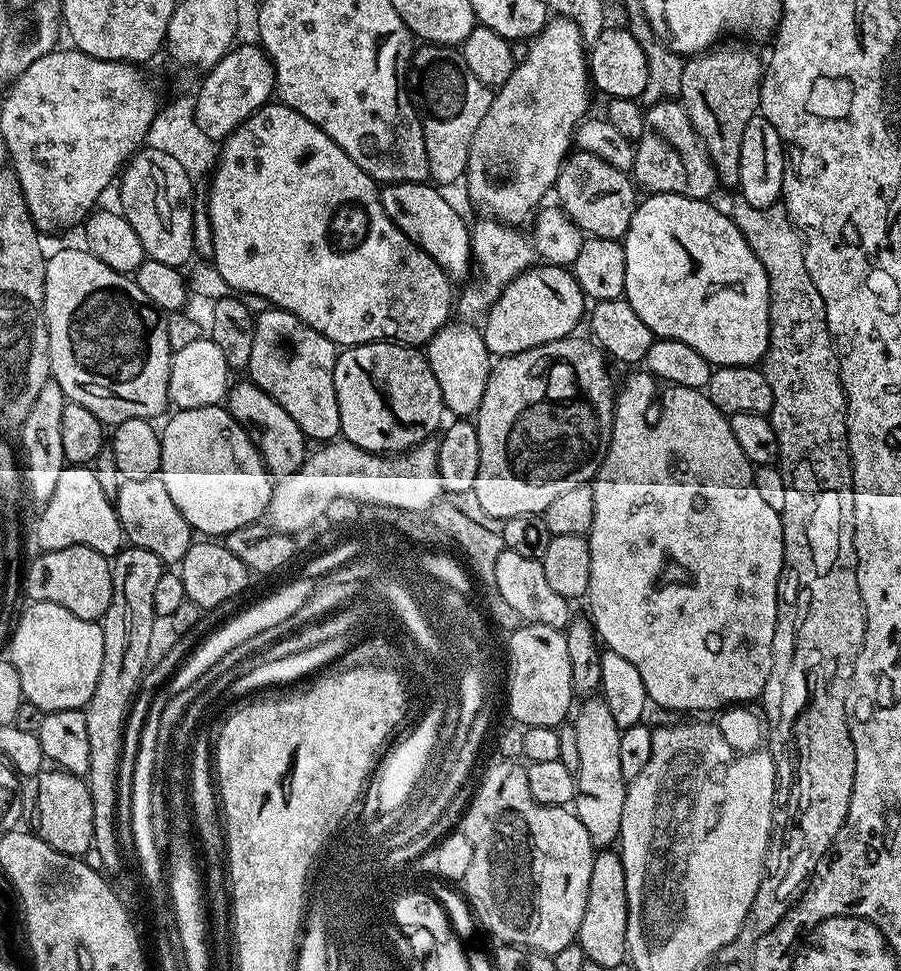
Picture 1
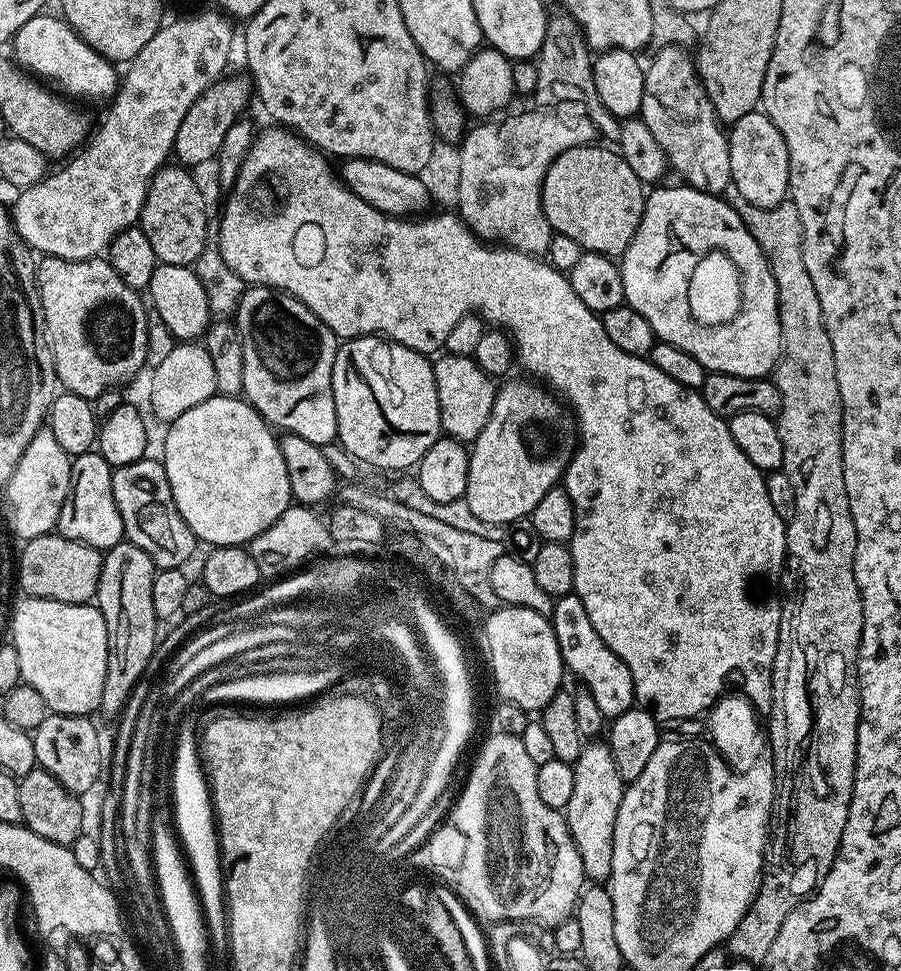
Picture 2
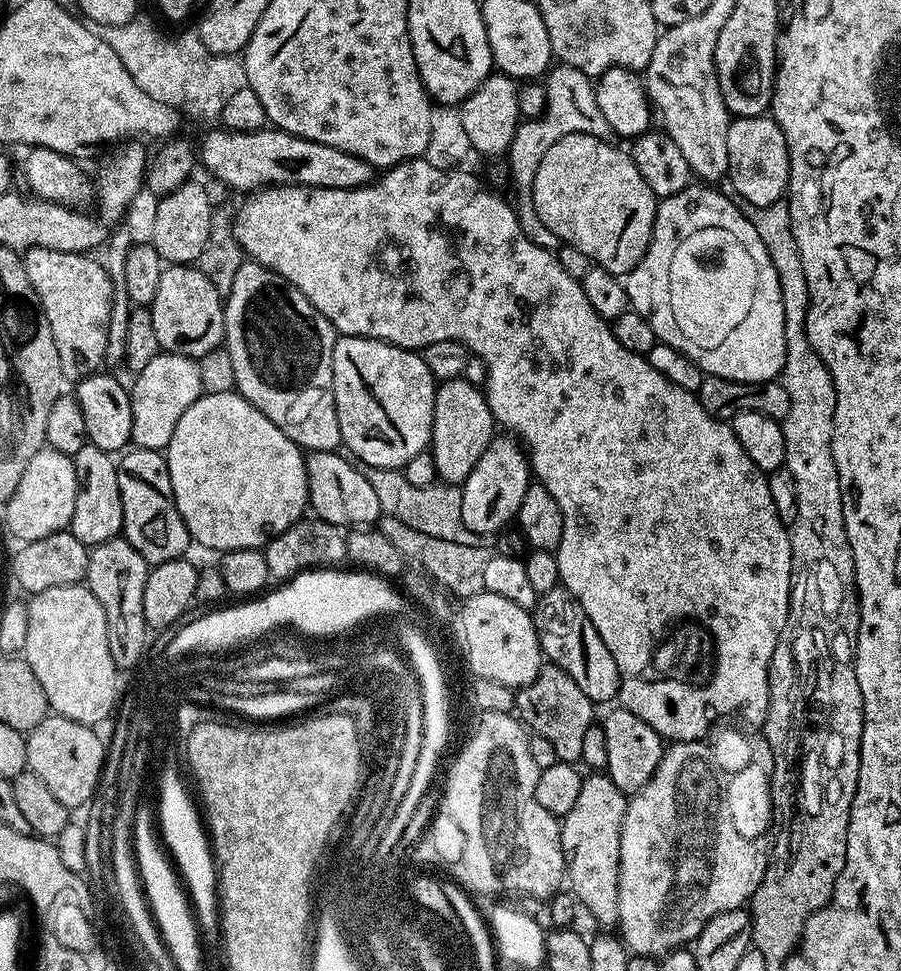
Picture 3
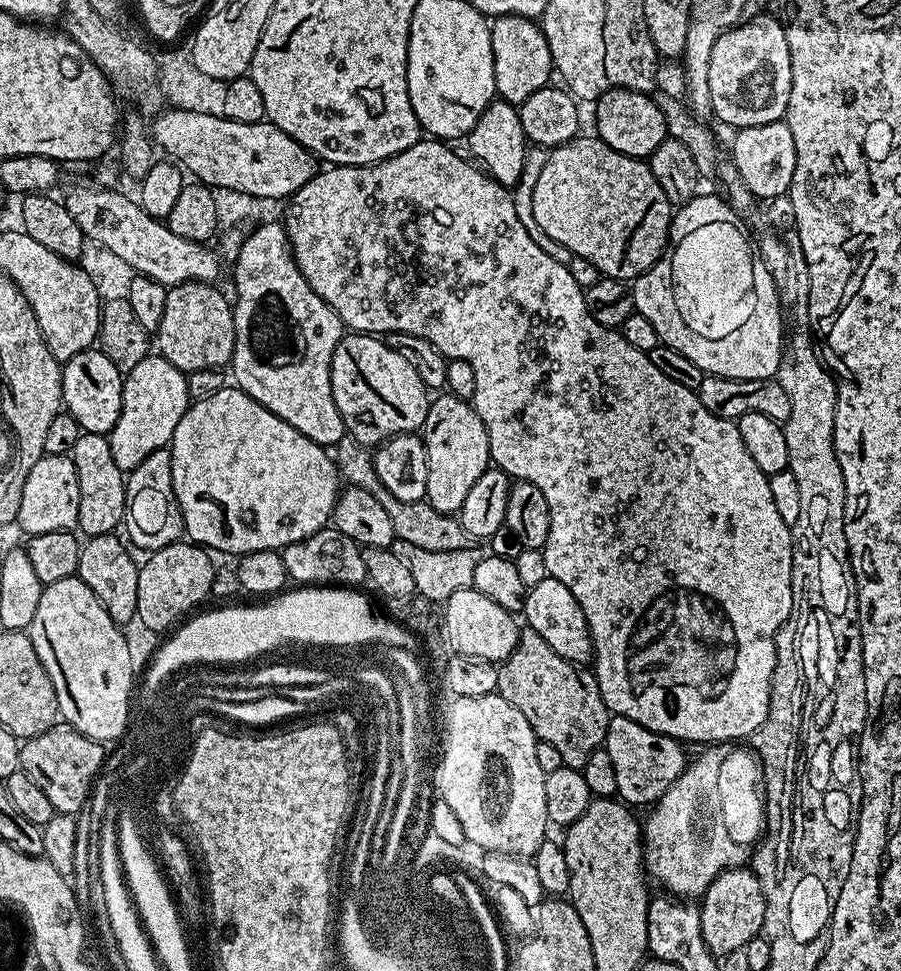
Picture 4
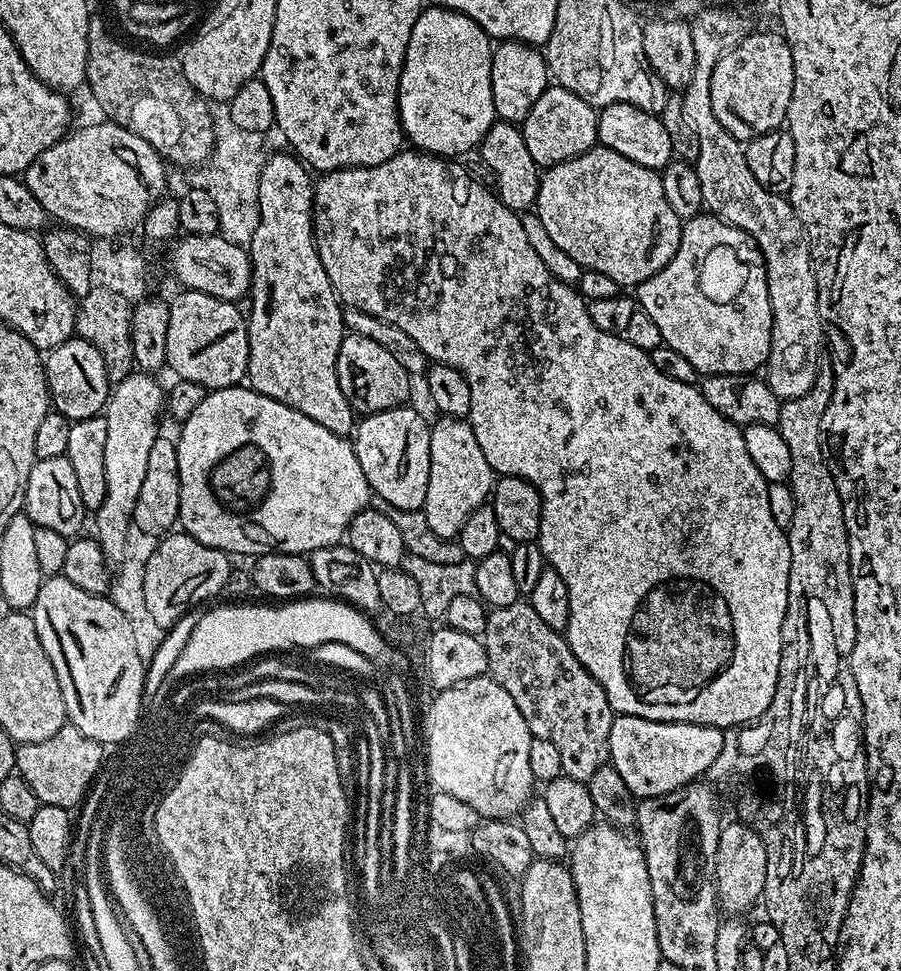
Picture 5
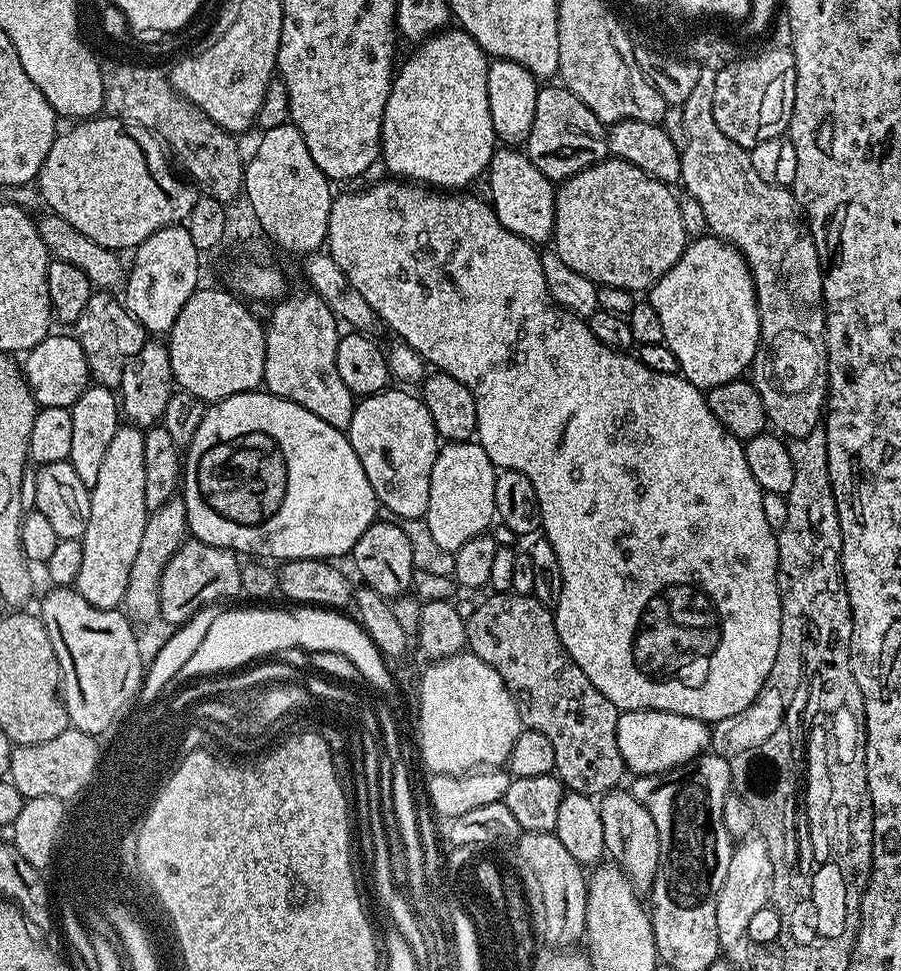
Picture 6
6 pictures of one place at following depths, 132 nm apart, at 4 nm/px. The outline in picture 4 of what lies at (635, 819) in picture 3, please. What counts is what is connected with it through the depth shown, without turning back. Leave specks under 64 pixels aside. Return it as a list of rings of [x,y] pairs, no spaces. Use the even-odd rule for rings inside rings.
[[[708,746],[697,760],[689,759],[682,774],[651,805],[648,821],[642,824],[644,867],[665,893],[677,898],[700,898],[712,882],[728,868],[745,863],[746,848],[735,844],[726,831],[719,804],[718,770],[725,749]]]

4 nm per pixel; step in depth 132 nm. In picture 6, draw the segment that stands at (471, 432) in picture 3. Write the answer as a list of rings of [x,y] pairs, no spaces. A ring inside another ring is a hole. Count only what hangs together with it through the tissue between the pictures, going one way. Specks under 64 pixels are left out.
[[[453,440],[439,445],[434,458],[434,470],[430,470],[430,506],[428,507],[427,521],[430,526],[430,535],[434,542],[442,546],[442,550],[456,552],[470,538],[485,535],[493,527],[497,519],[496,503],[494,502],[494,486],[498,469],[490,462],[486,450],[482,450],[479,442],[472,440]]]

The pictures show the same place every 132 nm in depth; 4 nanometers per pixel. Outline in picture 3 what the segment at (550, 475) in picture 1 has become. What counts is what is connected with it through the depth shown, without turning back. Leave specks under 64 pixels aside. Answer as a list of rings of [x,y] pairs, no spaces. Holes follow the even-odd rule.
[[[508,434],[493,435],[486,450],[482,450],[482,458],[478,458],[474,470],[470,470],[460,488],[462,522],[466,522],[474,534],[482,534],[486,538],[507,529],[515,521],[516,511],[522,506],[522,498],[526,498],[529,483],[528,453],[520,441]]]

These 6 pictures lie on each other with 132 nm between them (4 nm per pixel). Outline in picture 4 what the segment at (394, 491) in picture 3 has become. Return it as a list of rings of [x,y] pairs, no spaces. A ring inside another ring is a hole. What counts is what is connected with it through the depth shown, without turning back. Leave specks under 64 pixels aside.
[[[352,446],[344,464],[342,460],[342,476],[349,485],[374,494],[374,498],[382,502],[386,514],[390,514],[390,523],[394,525],[396,539],[414,542],[414,546],[422,546],[422,550],[466,550],[473,547],[474,537],[466,534],[466,530],[462,530],[460,521],[455,515],[434,510],[434,506],[430,506],[424,500],[415,500],[407,504],[386,491],[376,473],[376,461],[367,447]]]

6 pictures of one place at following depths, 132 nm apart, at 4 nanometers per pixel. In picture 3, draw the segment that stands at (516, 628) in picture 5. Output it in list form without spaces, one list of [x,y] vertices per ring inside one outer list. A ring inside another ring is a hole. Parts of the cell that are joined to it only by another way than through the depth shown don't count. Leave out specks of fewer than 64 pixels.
[[[553,663],[541,668],[534,682],[515,693],[515,711],[525,729],[547,738],[553,744],[554,754],[559,763],[576,764],[579,761],[586,730],[594,722],[594,705],[590,698],[586,698],[586,694],[582,694],[578,682],[574,682],[574,678],[566,674],[566,670]]]

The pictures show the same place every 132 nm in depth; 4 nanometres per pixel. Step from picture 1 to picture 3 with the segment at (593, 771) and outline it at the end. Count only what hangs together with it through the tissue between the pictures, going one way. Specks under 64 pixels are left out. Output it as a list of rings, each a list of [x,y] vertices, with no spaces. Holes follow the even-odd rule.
[[[588,774],[582,779],[582,790],[578,790],[578,799],[570,814],[560,820],[560,841],[564,851],[566,880],[570,890],[580,902],[581,909],[589,912],[600,924],[615,925],[618,914],[618,870],[620,869],[620,831],[624,815],[628,809],[629,797],[606,774]]]

